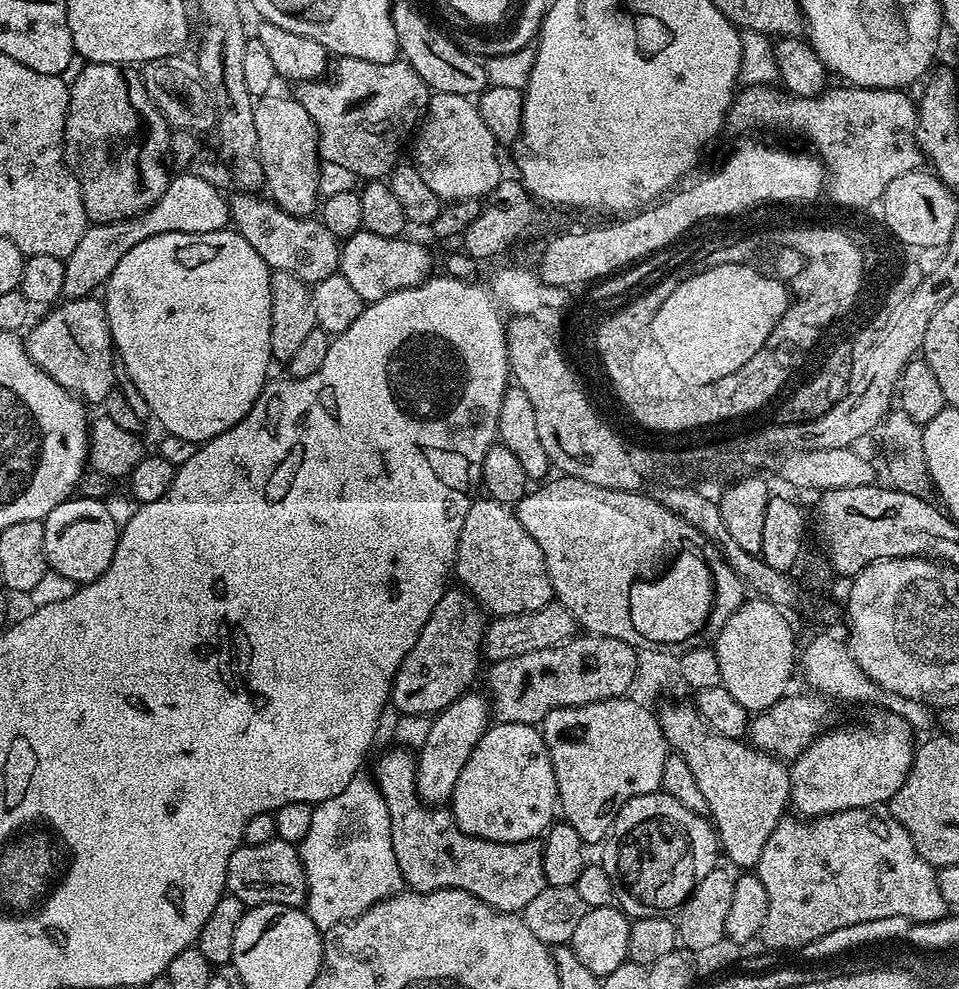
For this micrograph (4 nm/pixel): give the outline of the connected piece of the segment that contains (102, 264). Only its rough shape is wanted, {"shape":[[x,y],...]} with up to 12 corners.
{"shape":[[189,172],[142,214],[89,225],[63,299],[91,297],[146,238],[221,232],[231,205]]}

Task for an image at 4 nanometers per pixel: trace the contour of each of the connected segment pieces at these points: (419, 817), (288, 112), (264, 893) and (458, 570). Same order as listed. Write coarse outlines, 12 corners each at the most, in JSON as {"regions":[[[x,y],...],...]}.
{"regions":[[[392,746],[374,783],[413,892],[466,890],[523,913],[545,888],[543,843],[466,834],[416,793]],[[291,95],[255,101],[267,195],[312,216],[316,123]],[[277,838],[236,848],[227,891],[245,906],[301,907],[299,847]],[[473,499],[454,576],[493,617],[554,600],[513,509]]]}

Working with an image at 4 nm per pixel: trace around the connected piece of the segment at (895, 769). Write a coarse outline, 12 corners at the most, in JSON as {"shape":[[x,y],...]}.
{"shape":[[894,713],[829,727],[791,761],[801,817],[875,808],[912,765]]}

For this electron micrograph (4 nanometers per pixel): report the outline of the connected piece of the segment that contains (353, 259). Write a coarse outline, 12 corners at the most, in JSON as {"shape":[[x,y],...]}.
{"shape":[[355,232],[339,275],[364,302],[423,284],[432,256],[408,239]]}

